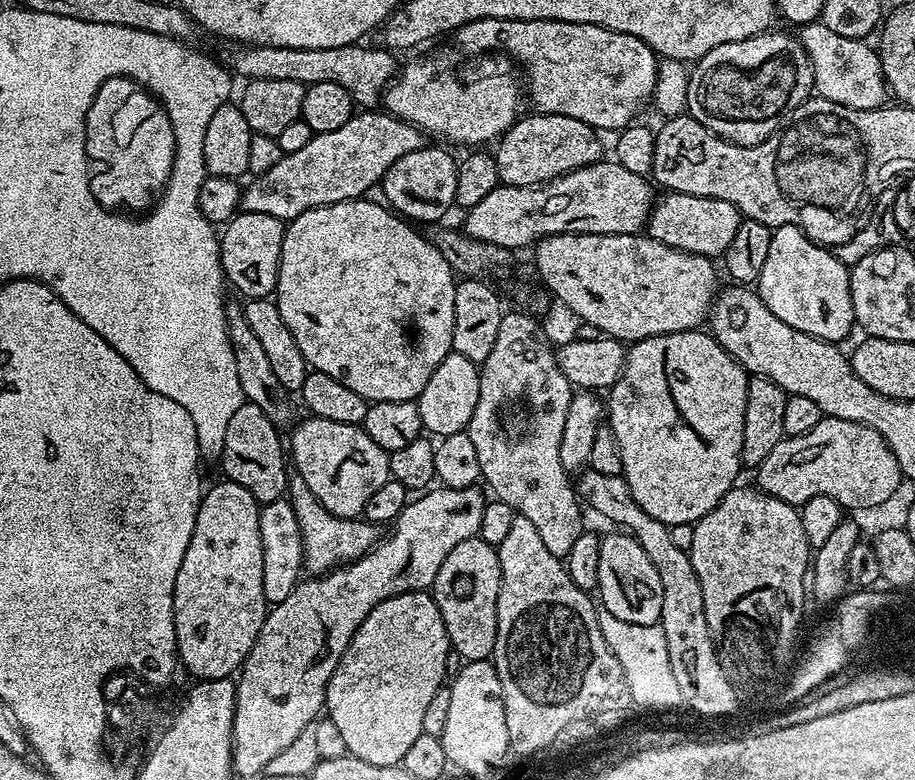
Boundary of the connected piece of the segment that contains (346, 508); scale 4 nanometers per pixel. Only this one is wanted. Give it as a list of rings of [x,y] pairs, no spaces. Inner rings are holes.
[[[309,415],[307,419],[301,424],[299,421],[290,432],[292,435],[290,460],[291,463],[292,460],[296,463],[293,464],[294,471],[302,474],[302,482],[310,486],[310,494],[314,494],[314,498],[318,498],[318,502],[322,502],[322,506],[326,506],[330,514],[351,520],[363,517],[366,502],[370,502],[370,498],[374,498],[374,494],[378,494],[378,490],[382,490],[382,486],[390,479],[388,474],[389,453],[384,452],[382,446],[374,442],[374,438],[365,434],[361,425],[330,422],[330,418],[318,418],[313,415]]]

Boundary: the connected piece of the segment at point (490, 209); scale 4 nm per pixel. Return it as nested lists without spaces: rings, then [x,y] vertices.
[[[601,158],[597,164],[587,164],[576,168],[564,176],[548,181],[543,187],[519,188],[505,184],[490,190],[478,206],[467,209],[468,216],[462,223],[463,231],[475,240],[490,242],[499,248],[515,250],[535,245],[537,240],[554,234],[640,234],[645,231],[648,217],[654,207],[653,185],[645,177],[626,170],[626,166],[612,158]]]

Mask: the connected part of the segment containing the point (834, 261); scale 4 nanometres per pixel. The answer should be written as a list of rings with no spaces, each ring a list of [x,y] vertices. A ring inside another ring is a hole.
[[[787,224],[775,229],[770,238],[770,255],[762,266],[762,274],[758,281],[758,291],[762,302],[770,306],[773,314],[778,314],[786,326],[794,326],[794,330],[802,330],[802,334],[810,334],[819,340],[841,342],[854,332],[856,315],[850,298],[850,282],[848,281],[849,265],[843,264],[836,257],[835,251],[825,245],[816,243],[800,228]]]

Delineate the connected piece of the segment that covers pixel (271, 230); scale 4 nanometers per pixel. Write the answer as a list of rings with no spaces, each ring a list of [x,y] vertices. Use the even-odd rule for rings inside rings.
[[[239,211],[227,224],[223,225],[220,237],[220,261],[224,267],[227,283],[232,284],[244,298],[268,298],[275,293],[278,266],[282,254],[282,238],[284,237],[285,221],[274,218],[270,214]]]

